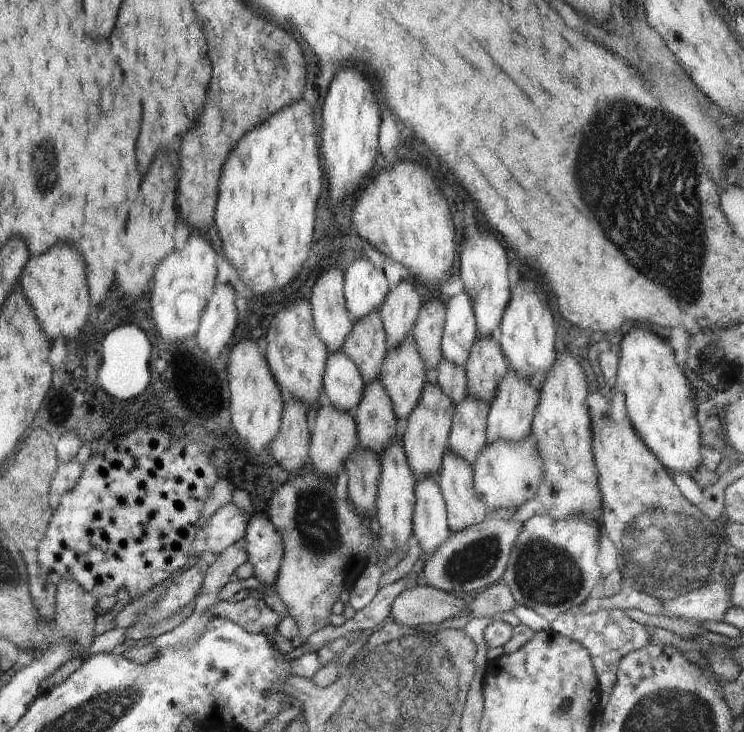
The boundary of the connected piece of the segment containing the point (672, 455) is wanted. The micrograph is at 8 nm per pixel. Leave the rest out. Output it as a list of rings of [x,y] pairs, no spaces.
[[[634,328],[624,336],[614,382],[614,393],[622,392],[626,412],[637,436],[672,472],[693,473],[701,463],[701,427],[696,420],[696,398],[676,362],[674,350],[654,332]]]

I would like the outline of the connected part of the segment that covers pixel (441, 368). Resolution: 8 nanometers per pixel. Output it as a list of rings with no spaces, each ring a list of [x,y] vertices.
[[[440,356],[442,360],[436,364],[436,384],[442,388],[442,392],[454,402],[460,404],[467,392],[467,374],[465,368],[454,366],[446,356]]]

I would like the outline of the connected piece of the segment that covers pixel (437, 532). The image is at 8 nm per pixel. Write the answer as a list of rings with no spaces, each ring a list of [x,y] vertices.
[[[434,474],[415,482],[412,538],[422,550],[419,563],[432,558],[438,546],[450,536],[447,510],[438,479],[439,474]]]

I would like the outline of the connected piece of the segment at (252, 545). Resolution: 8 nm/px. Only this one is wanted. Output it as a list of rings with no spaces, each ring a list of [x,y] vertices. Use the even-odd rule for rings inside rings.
[[[251,514],[242,540],[258,582],[266,588],[275,586],[284,556],[280,532],[269,518]]]

